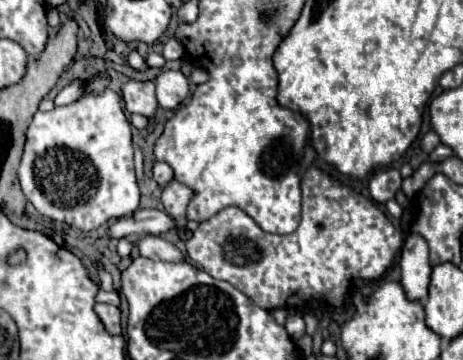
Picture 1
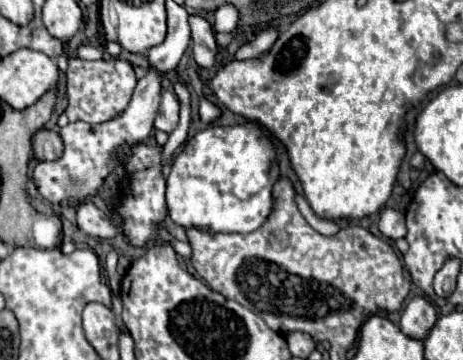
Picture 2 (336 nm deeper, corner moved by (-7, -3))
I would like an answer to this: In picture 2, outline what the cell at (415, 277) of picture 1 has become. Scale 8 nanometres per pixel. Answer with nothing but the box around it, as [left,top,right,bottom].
[399,297,437,339]

